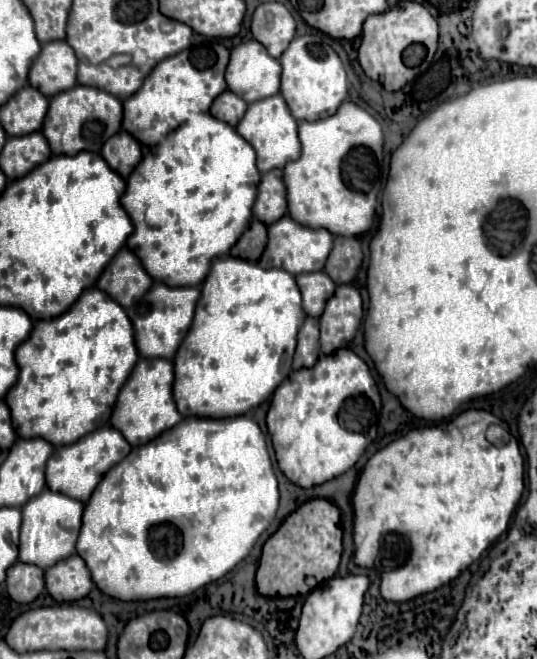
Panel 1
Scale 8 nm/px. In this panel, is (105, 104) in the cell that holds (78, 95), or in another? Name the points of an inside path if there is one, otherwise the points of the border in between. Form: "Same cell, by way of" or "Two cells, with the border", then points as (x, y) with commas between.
Same cell, by way of (89, 110), (95, 114)

